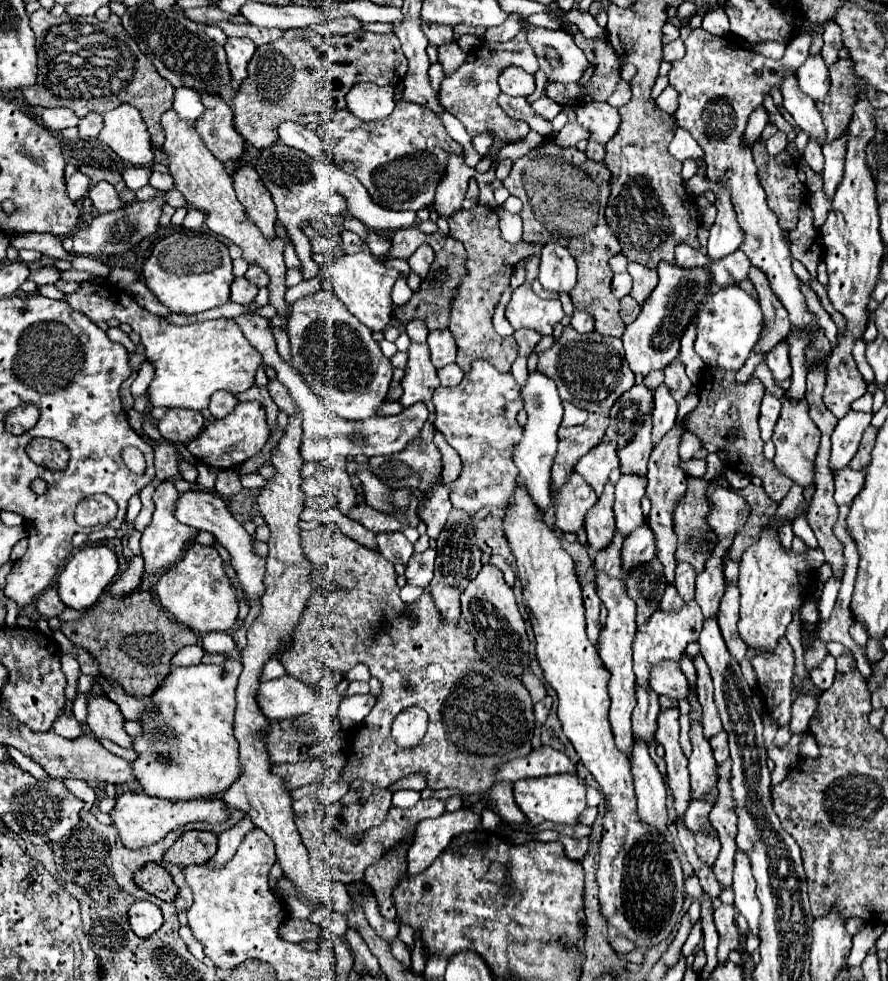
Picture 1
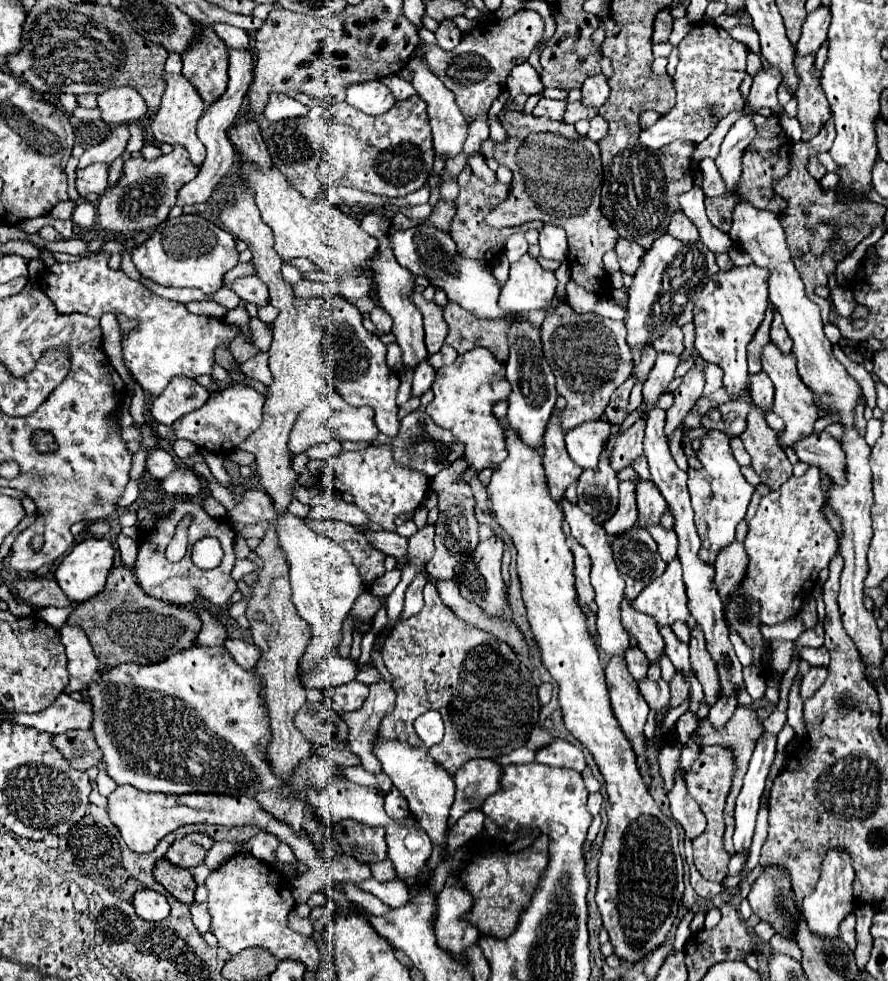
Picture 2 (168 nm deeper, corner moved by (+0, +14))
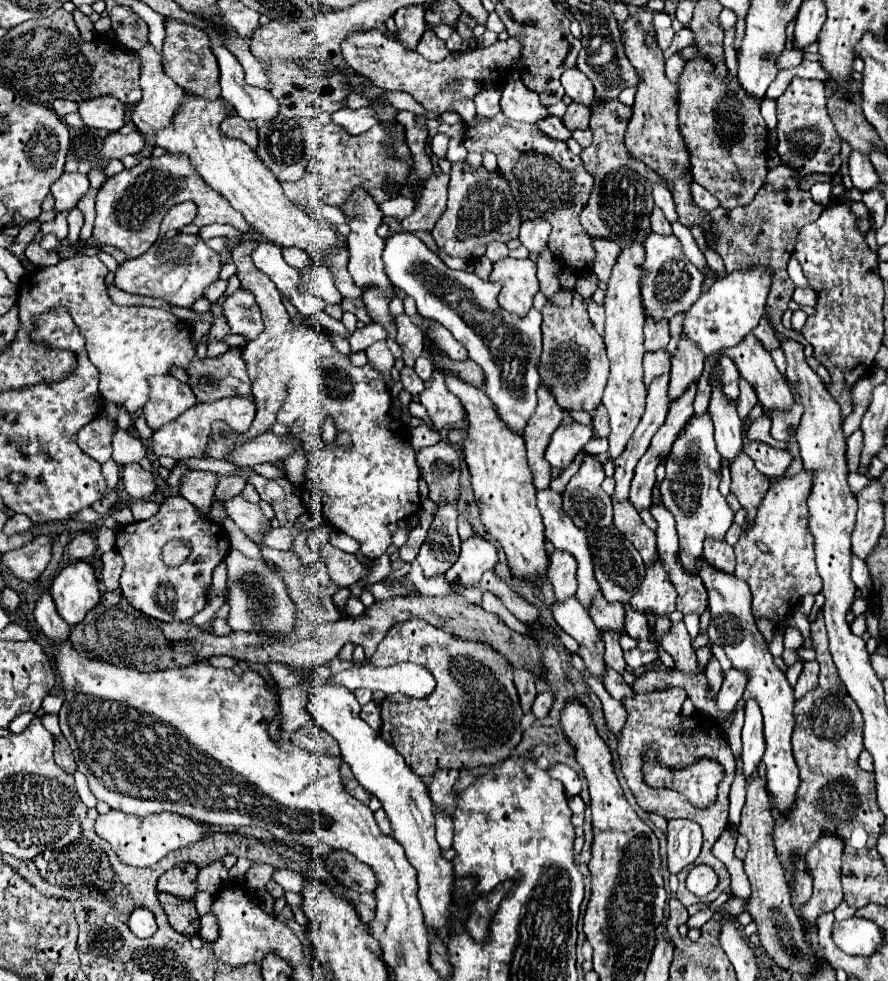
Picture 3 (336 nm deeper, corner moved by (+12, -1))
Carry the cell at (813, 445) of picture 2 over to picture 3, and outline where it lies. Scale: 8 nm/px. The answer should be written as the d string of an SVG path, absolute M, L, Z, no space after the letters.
M750 441L744 445L744 451L754 459L754 465L766 477L780 477L788 471L794 457L786 449L770 447L762 441Z

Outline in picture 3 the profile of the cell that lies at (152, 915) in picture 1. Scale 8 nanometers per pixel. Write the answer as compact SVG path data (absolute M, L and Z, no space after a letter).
M138 907L138 909L132 911L132 915L128 919L128 927L140 939L152 937L156 933L156 929L158 929L156 921L154 921L154 913L144 909L144 907Z

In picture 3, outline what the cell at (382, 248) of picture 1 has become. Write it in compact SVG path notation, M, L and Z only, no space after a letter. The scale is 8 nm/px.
M412 233L388 237L382 261L388 279L416 301L420 315L442 323L484 369L484 391L494 403L498 417L510 431L522 435L538 403L536 391L540 387L538 363L542 351L542 315L532 309L526 317L518 317L500 309L496 303L498 291L494 283L482 281L470 271L448 269L440 255L428 249L426 243Z

